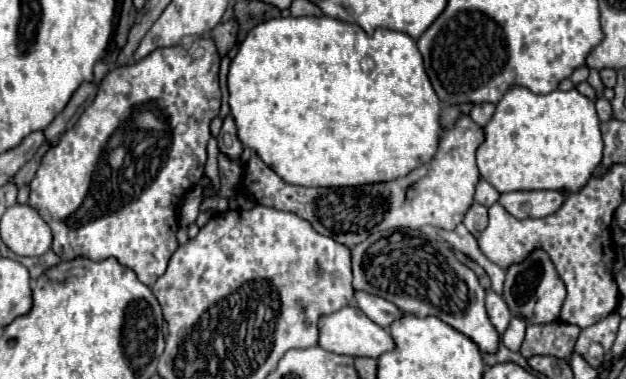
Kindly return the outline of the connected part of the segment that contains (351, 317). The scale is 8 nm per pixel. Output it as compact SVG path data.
M347 305L335 313L319 317L317 345L325 351L331 351L331 353L351 355L351 357L373 357L373 359L377 359L379 355L383 355L395 347L387 329L375 325L359 307L353 307L353 305Z

